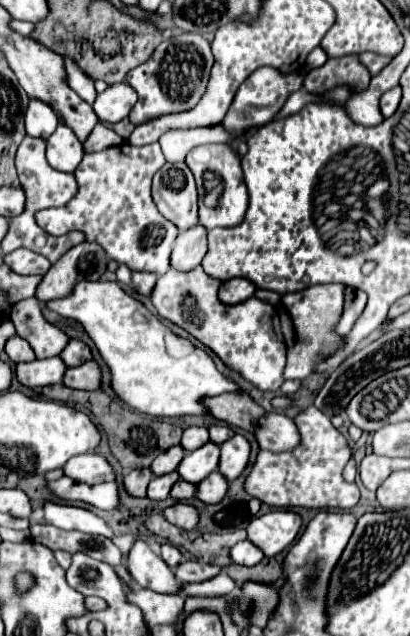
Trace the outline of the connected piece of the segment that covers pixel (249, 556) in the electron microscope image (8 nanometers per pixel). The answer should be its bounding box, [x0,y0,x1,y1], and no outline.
[231,541,263,565]

